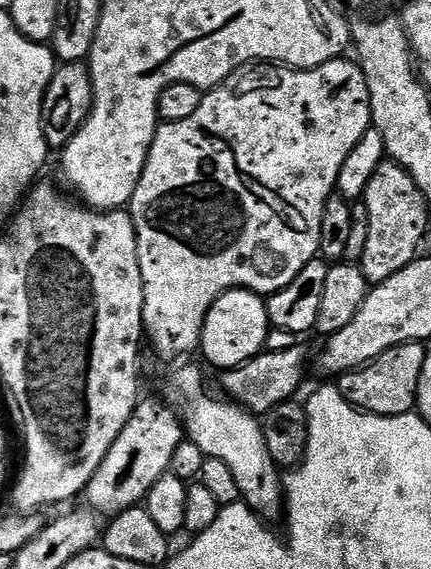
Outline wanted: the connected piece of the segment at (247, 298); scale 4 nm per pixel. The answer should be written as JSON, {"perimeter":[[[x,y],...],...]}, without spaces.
{"perimeter":[[[233,289],[219,295],[208,311],[199,350],[219,369],[235,369],[265,350],[269,330],[267,302],[255,291]]]}

